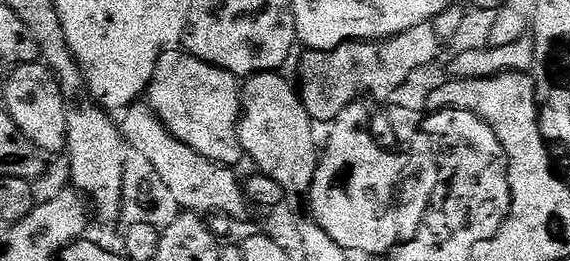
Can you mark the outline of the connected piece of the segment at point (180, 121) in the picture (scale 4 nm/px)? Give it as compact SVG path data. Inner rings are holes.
M171 48L157 60L145 98L151 111L163 121L170 134L177 136L177 140L209 160L235 168L245 158L239 139L240 93L241 82L236 75L202 62L182 49Z

